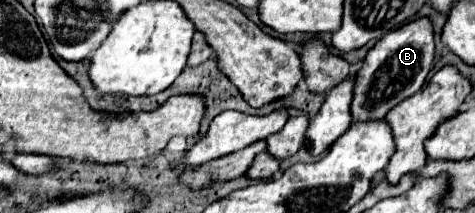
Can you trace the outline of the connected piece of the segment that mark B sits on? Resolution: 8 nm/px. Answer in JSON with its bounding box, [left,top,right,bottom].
[350,17,434,123]

